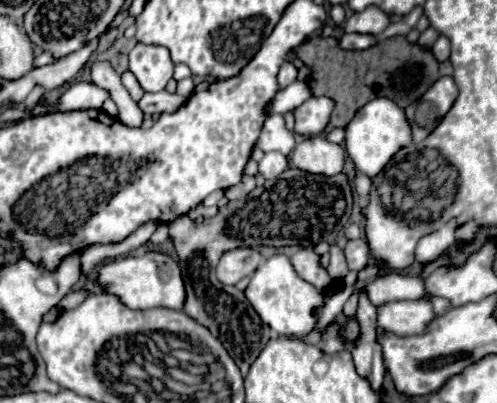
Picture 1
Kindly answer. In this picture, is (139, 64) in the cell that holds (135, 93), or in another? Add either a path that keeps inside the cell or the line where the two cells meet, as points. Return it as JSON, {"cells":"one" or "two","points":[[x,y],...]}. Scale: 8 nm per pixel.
{"cells":"two","points":[[129,70],[136,76],[138,83],[140,83],[142,89],[144,89],[145,92]]}

